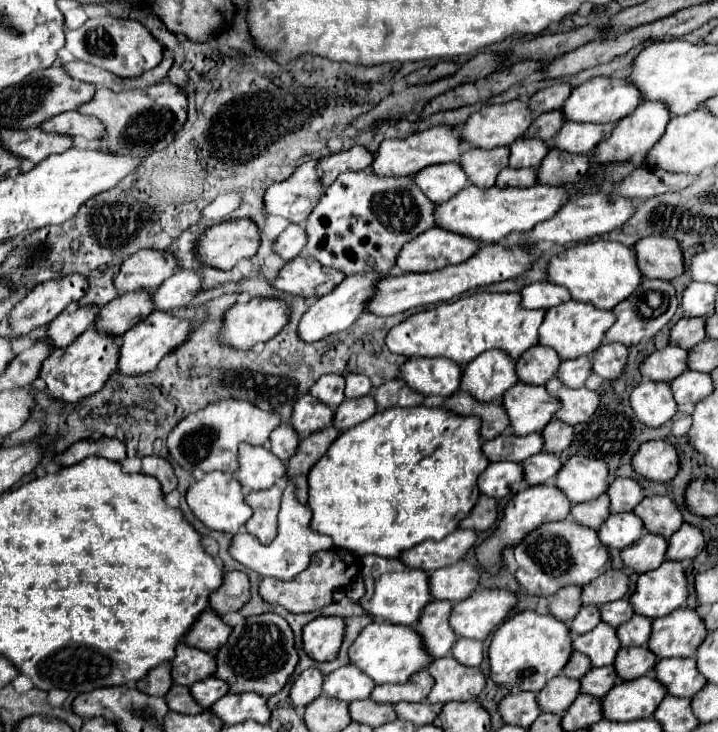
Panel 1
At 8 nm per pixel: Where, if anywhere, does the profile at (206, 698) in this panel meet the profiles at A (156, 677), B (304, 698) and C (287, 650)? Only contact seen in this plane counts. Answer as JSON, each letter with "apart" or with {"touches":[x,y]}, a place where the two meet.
{"A":"apart","B":"apart","C":{"touches":[224,681]}}

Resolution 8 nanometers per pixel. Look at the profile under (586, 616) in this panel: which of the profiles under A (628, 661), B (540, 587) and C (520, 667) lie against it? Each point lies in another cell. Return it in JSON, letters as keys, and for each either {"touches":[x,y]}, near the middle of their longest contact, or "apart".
{"A":"apart","B":"apart","C":{"touches":[570,631]}}

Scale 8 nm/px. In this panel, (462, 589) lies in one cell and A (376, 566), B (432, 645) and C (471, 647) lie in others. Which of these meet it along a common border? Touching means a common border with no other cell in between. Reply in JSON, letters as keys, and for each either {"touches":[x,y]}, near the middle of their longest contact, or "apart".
{"A":{"touches":[429,586]},"B":{"touches":[444,599]},"C":"apart"}

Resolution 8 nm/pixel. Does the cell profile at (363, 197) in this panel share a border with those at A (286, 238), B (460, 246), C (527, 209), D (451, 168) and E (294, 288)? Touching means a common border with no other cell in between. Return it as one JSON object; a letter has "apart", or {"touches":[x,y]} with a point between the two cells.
{"A":{"touches":[305,239]},"B":{"touches":[409,241]},"C":{"touches":[433,215]},"D":{"touches":[423,191]},"E":{"touches":[324,264]}}

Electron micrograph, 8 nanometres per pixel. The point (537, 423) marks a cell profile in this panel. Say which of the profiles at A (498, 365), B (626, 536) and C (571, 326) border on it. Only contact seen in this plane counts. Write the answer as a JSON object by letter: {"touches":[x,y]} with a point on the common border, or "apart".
{"A":{"touches":[508,390]},"B":"apart","C":"apart"}

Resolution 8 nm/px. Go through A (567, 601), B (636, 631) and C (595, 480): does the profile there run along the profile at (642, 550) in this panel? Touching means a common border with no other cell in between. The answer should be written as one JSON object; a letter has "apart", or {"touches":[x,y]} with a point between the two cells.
{"A":"apart","B":"apart","C":"apart"}

